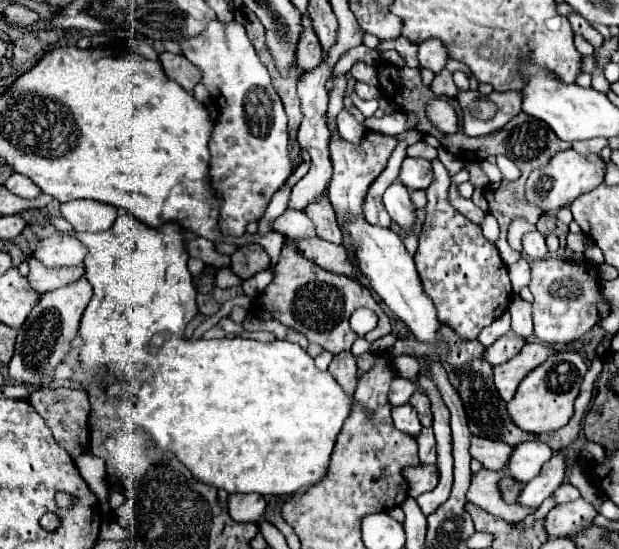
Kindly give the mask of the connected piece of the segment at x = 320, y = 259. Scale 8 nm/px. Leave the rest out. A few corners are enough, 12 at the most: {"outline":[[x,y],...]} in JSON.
{"outline":[[324,239],[296,241],[304,257],[348,277],[354,269],[344,245]]}

